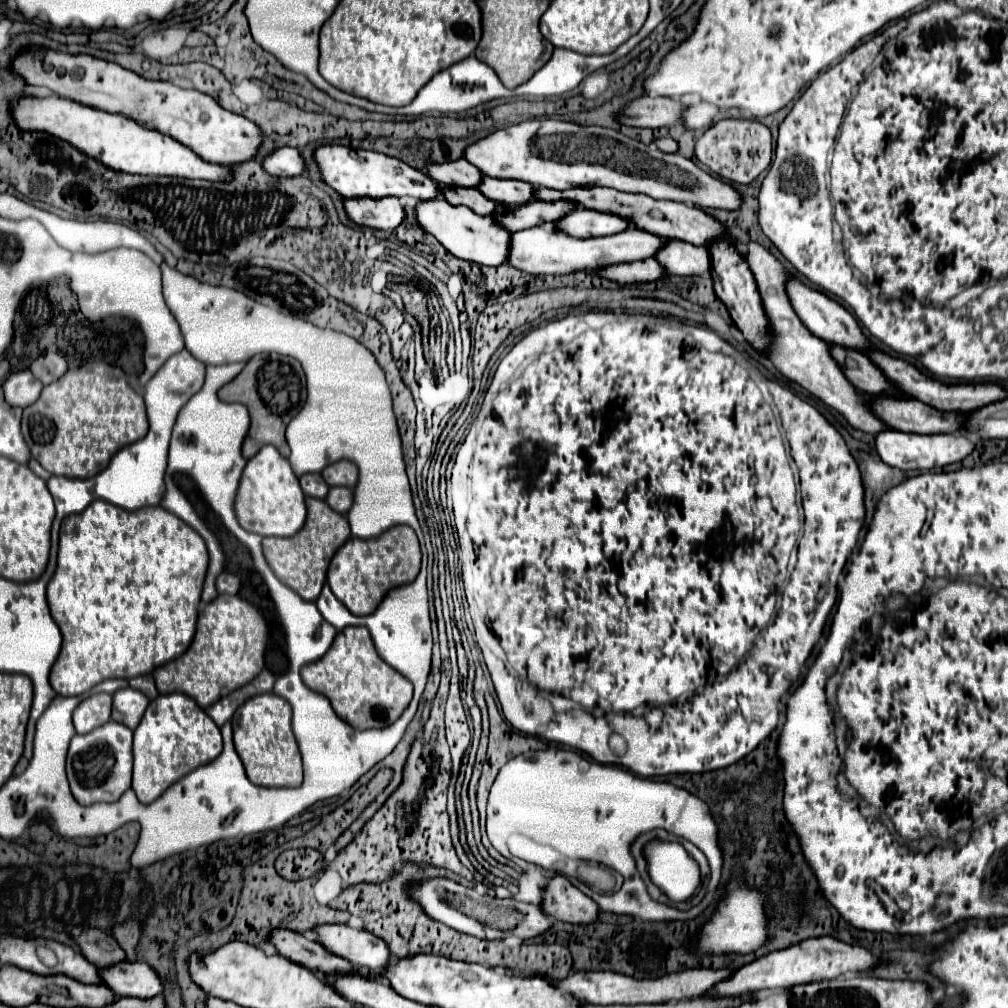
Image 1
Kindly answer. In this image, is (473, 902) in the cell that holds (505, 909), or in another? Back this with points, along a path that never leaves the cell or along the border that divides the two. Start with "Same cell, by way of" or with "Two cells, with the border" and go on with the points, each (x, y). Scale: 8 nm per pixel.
Same cell, by way of (489, 917)

